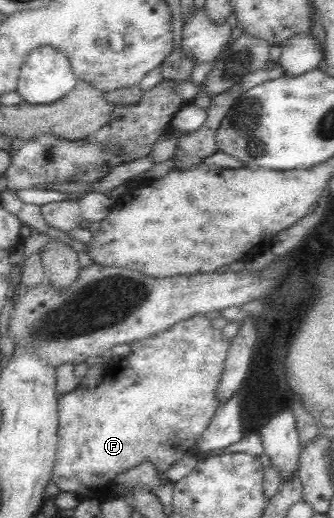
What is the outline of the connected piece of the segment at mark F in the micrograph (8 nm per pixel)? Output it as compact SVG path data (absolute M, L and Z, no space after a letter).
M206 314L190 316L164 332L132 340L128 344L129 354L106 366L103 382L96 383L96 388L77 386L72 392L62 393L59 398L58 442L51 482L60 491L72 493L80 501L105 499L114 494L114 477L142 462L150 462L158 474L165 474L186 455L198 454L200 435L222 405L216 396L216 389L224 372L231 340L223 337L220 328L213 327Z

